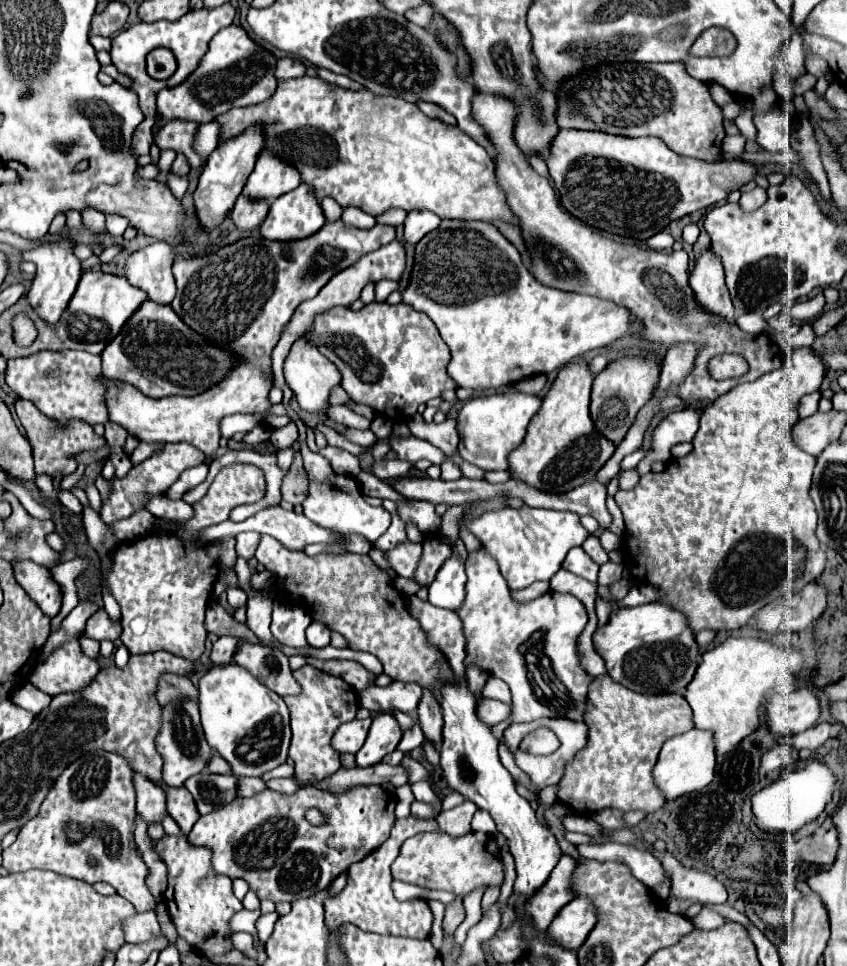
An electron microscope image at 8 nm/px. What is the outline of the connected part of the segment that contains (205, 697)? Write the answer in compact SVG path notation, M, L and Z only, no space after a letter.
M227 664L201 676L199 710L207 744L231 764L233 776L263 776L267 770L287 762L291 740L289 710L281 696L259 684L245 668Z

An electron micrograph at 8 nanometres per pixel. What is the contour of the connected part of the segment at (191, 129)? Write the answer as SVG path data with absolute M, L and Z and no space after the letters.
M171 122L165 124L157 136L155 136L155 144L159 150L175 150L181 152L187 158L191 169L201 166L201 158L193 152L191 148L191 140L197 132L199 124L191 124L191 122Z

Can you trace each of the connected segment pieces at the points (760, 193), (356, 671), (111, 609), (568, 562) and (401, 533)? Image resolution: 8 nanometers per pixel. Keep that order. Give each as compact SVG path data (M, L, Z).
M755 186L753 190L749 190L749 192L743 192L743 194L741 194L739 204L741 204L741 208L759 208L759 204L763 204L763 202L767 200L767 196L765 196L765 194L767 194L767 192L765 192L765 188Z
M305 656L305 660L307 660L307 664L315 666L321 672L327 672L327 674L347 680L347 684L351 684L357 690L371 686L373 678L375 678L375 674L371 674L359 662L353 662L353 660L319 660L313 656Z
M103 586L103 608L111 614L111 616L119 616L119 604L115 602L115 598L111 596L111 592Z
M573 548L573 550L567 554L567 558L565 558L565 562L563 562L563 568L569 570L569 572L573 572L573 574L577 574L577 576L581 576L581 578L585 578L585 580L589 580L589 582L593 582L593 584L597 582L599 564L595 564L595 562L585 554L583 548Z
M392 521L387 532L373 543L373 547L387 551L405 540L407 540L405 524L402 521Z

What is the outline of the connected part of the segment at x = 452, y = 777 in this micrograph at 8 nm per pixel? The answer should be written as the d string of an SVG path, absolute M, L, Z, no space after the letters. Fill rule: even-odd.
M457 678L455 684L443 684L441 688L441 712L443 712L443 744L441 744L441 768L445 772L447 784L451 790L463 794L467 800L475 802L481 810L487 810L497 824L497 830L507 838L509 850L515 858L517 880L515 892L519 892L517 908L521 908L537 888L541 888L555 864L559 862L561 848L555 836L537 820L535 810L529 806L525 798L515 792L513 776L507 768L503 768L497 746L499 742L491 736L491 728L487 728L475 716L477 700L467 688L465 678Z

